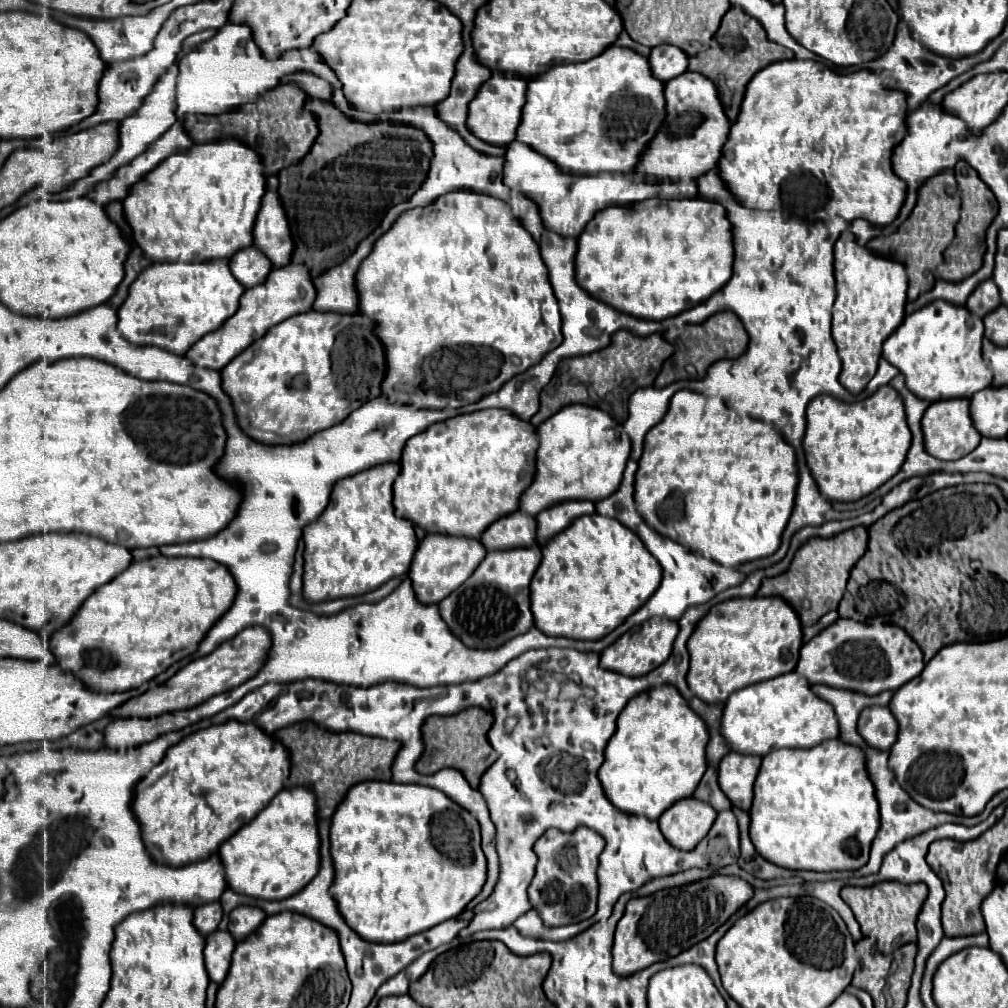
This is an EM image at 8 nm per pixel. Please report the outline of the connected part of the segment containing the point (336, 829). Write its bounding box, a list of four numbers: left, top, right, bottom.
[330,780,486,942]

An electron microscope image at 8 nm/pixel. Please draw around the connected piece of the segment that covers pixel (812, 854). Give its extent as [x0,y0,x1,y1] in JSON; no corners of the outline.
[750,738,880,872]

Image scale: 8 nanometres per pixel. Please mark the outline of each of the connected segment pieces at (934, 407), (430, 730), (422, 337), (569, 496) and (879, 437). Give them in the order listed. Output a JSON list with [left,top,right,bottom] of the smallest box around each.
[[922,398,982,460],[424,708,498,788],[358,190,564,408],[520,404,632,516],[804,384,912,502]]

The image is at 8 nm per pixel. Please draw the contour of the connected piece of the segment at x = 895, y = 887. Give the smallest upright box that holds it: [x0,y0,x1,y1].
[840,882,928,954]

